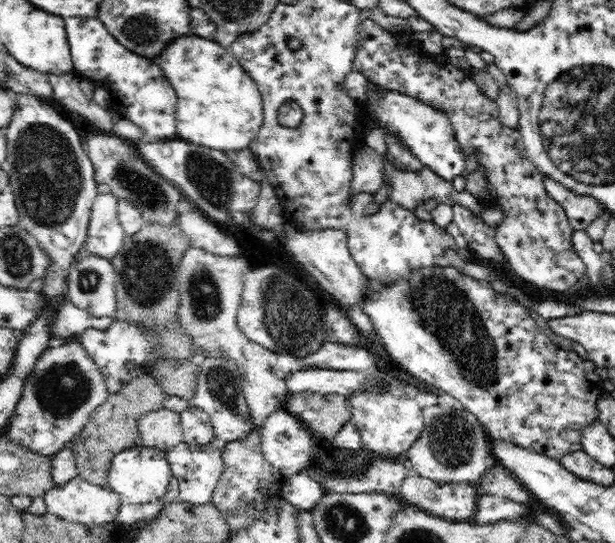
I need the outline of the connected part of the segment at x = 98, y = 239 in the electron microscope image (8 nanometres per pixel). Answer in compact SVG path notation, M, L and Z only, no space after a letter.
M111 192L99 193L99 195L95 197L91 208L87 237L84 244L79 248L77 257L75 257L75 262L81 262L84 258L92 257L91 255L106 258L110 261L113 257L118 255L119 250L122 248L126 233L118 220L117 200L118 198Z

